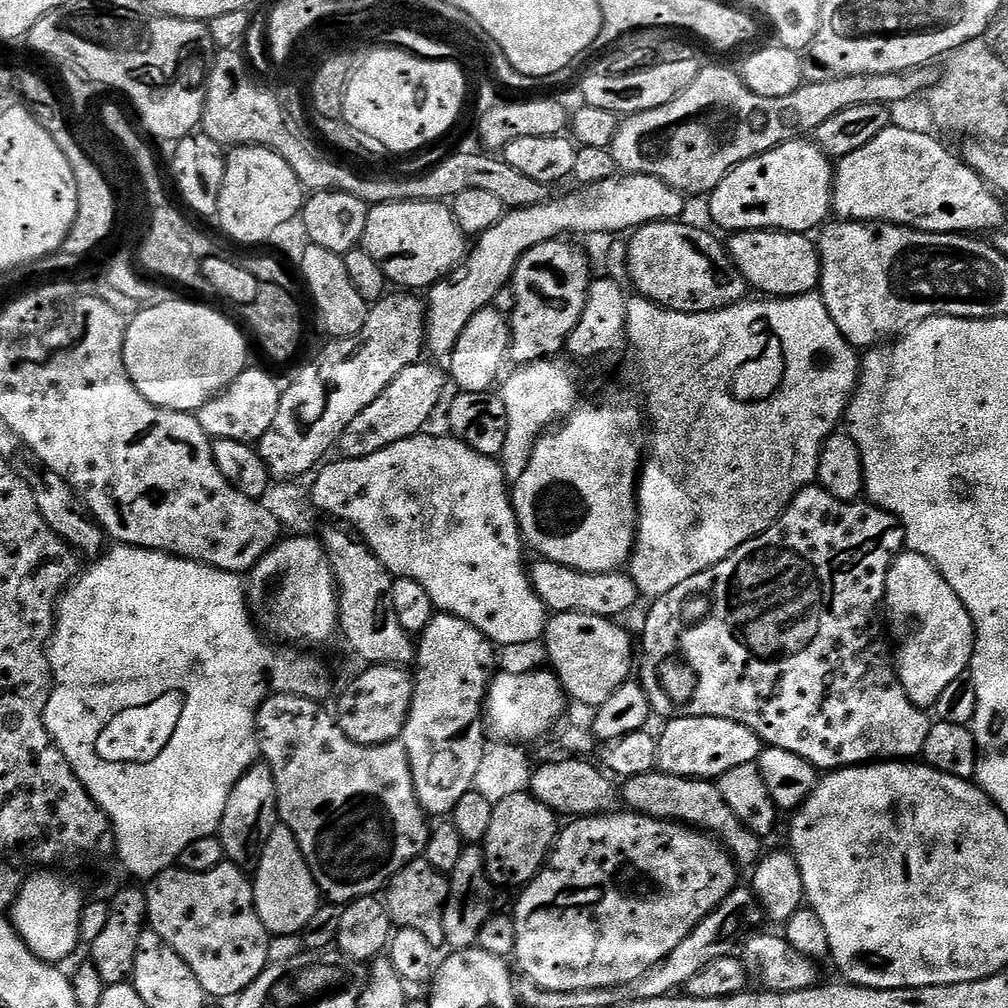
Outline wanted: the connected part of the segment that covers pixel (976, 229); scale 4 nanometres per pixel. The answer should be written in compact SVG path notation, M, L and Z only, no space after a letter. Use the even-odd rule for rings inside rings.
M912 128L882 130L854 154L839 157L832 178L832 212L839 219L881 220L923 232L991 233L1003 225L1004 208L999 199L988 181L957 153L955 156L934 137Z

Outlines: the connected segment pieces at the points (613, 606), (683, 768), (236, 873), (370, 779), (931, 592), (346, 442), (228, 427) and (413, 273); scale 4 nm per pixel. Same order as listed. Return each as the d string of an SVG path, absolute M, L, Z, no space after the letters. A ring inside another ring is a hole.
M536 558L530 564L530 579L532 588L542 598L545 609L549 613L585 612L595 616L620 618L638 601L636 583L632 581L627 571L614 572L583 572L562 566L553 560Z
M678 718L668 720L665 728L658 732L656 741L656 768L675 776L692 776L696 780L712 780L726 770L734 770L734 766L756 764L760 758L762 742L750 726L742 726L742 722L734 722L730 718Z
M221 862L218 866L214 866L205 872L186 872L179 866L172 866L167 870L156 873L151 877L149 888L146 888L146 899L148 902L148 914L146 924L151 931L158 934L158 938L162 938L162 942L166 942L166 946L170 946L174 950L174 954L178 954L178 958L182 958L182 962L186 962L186 966L190 966L190 970L194 974L194 978L198 978L198 986L202 986L205 997L212 996L229 996L235 998L248 988L250 982L254 978L258 978L258 974L269 963L268 946L270 941L269 933L265 932L264 924L258 918L256 913L256 904L252 901L252 882L246 875L243 876L241 869L231 862Z
M288 692L269 695L261 702L260 708L256 711L256 739L258 741L259 755L262 757L263 763L267 764L268 769L272 771L272 778L276 787L274 808L275 811L280 811L279 823L284 824L294 834L300 852L304 856L308 869L311 870L314 882L320 888L321 893L332 902L337 902L336 900L351 902L360 899L361 896L371 896L377 891L375 889L376 875L379 874L380 868L386 867L391 860L407 862L413 859L412 847L415 846L416 839L418 839L418 844L418 841L426 832L426 823L424 824L426 813L416 800L416 792L413 790L412 775L408 766L408 755L403 743L359 744L354 742L350 738L346 738L346 734L336 722L335 715L329 709L327 712L323 708L324 706L323 703L315 700L307 700L301 696L291 696Z
M907 550L895 556L888 568L883 607L887 612L887 627L888 624L892 627L892 636L896 639L896 648L894 644L896 676L902 682L912 704L917 704L925 710L931 709L938 702L942 690L946 690L950 682L961 679L969 671L976 641L976 627L972 625L970 614L962 598L954 594L954 586L950 586L950 582L942 578L938 569L926 558L922 558L922 554Z
M417 362L406 366L366 410L362 410L346 426L346 430L341 434L338 441L338 452L341 457L353 460L374 454L386 446L390 446L399 440L405 440L411 436L425 431L424 423L432 416L432 411L436 408L436 403L440 400L440 395L444 392L444 380L446 384L446 372L436 364L424 364Z
M245 367L224 391L196 409L194 413L196 421L212 440L233 440L252 444L259 442L266 434L266 430L270 430L270 422L274 422L274 414L278 414L282 388L279 383L276 385L276 380L270 373L252 367Z
M399 200L369 207L362 247L382 266L384 277L393 285L401 284L404 290L427 290L463 261L470 244L447 203Z

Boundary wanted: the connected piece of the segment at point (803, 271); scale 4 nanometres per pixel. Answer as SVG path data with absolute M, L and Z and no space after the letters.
M757 230L734 232L727 237L728 255L734 266L744 275L744 280L757 293L768 298L806 296L820 286L820 250L817 241L803 232Z

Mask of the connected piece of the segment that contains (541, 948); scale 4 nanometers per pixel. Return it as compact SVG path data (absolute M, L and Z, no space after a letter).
M631 810L613 811L611 814L597 814L594 816L581 816L563 825L562 831L556 837L556 843L547 857L546 863L536 873L535 878L523 885L520 897L516 900L516 951L514 964L525 972L527 979L537 988L554 990L555 992L573 992L574 990L588 990L594 988L617 988L621 984L645 973L646 970L664 960L673 952L682 938L690 930L702 922L713 910L725 900L737 887L737 865L727 851L711 835L697 830L687 824L681 824L674 820L659 820L649 816L641 816L639 812Z

